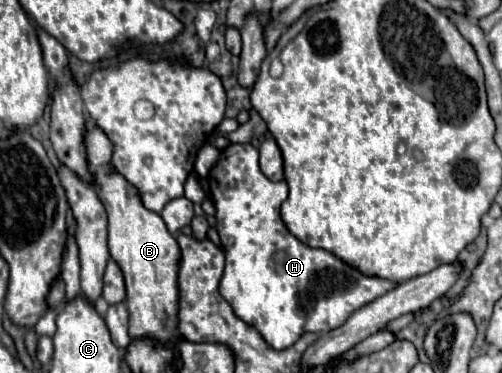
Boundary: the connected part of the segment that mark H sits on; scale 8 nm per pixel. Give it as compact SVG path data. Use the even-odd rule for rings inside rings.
M231 144L221 150L211 178L217 180L209 184L217 208L217 232L227 258L221 296L231 304L235 316L251 324L273 350L293 346L305 332L329 332L343 326L363 304L395 288L391 280L365 276L331 252L299 242L279 216L287 184L267 180L251 144Z

